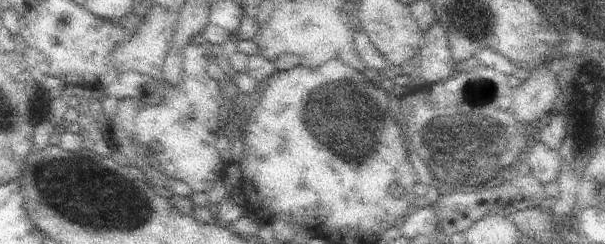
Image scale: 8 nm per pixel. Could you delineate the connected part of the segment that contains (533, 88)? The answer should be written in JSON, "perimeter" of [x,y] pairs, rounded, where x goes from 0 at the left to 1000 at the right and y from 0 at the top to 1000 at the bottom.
{"perimeter":[[[884,283],[874,324],[848,365],[848,463],[858,512],[871,520],[891,480],[911,463],[914,422],[924,406],[924,348],[914,283]]]}

